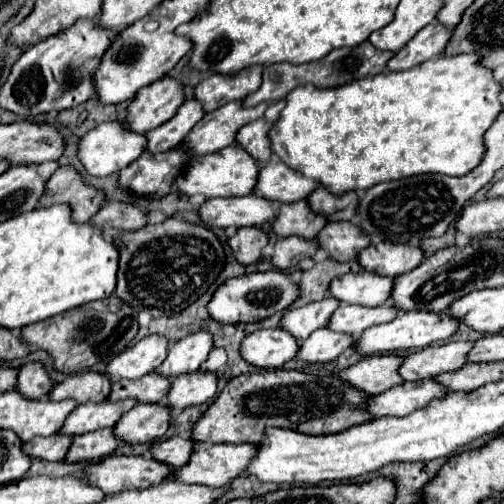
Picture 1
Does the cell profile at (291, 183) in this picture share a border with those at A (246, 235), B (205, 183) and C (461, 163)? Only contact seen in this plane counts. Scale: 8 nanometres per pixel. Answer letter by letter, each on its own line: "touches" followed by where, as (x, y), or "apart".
A: apart
B: touches (256, 179)
C: touches (300, 173)

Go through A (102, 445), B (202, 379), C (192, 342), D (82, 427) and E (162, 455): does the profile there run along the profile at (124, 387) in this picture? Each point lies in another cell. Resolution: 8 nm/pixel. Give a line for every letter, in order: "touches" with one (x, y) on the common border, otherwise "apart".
A: apart
B: touches (167, 391)
C: touches (162, 375)
D: touches (122, 400)
E: apart

